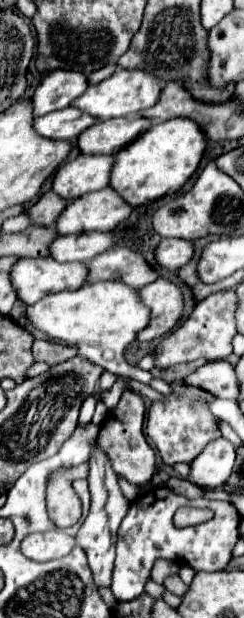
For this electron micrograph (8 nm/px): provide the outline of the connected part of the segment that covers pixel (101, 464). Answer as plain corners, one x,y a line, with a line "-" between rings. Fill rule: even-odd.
92,442
90,446
90,474
88,474
88,482
90,482
90,496
92,496
92,506
90,512
84,520
84,524
80,526
78,534
76,534
76,544
86,552
88,556
88,564
94,576
94,582
98,588
110,588
112,584
112,570
114,570
114,546
116,546
116,530
122,522
122,518
126,516
126,510
130,506
130,502
122,496
110,458
108,454
98,446
98,442

